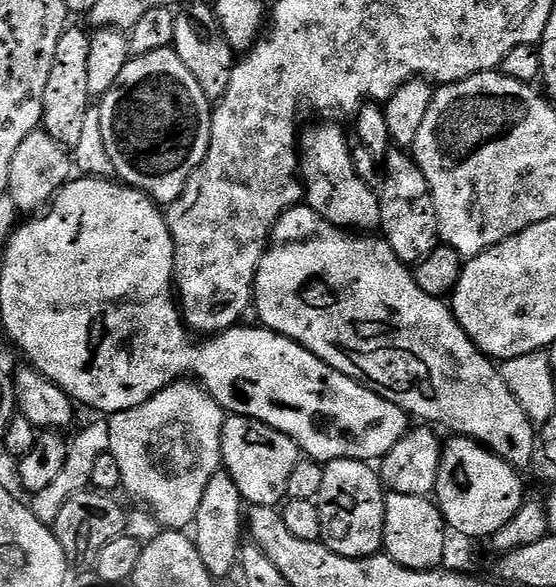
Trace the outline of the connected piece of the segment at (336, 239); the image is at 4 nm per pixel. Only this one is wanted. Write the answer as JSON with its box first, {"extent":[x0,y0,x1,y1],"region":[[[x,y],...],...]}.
{"extent":[254,204,538,468],"region":[[[307,204],[291,206],[276,222],[276,227],[273,228],[272,236],[268,240],[268,250],[258,264],[254,287],[254,313],[261,327],[294,340],[299,346],[304,346],[314,356],[330,364],[330,368],[350,376],[355,382],[368,386],[378,396],[390,400],[390,404],[398,404],[398,408],[402,408],[413,419],[421,418],[424,421],[421,423],[431,424],[436,428],[445,426],[446,429],[452,430],[448,432],[453,435],[473,438],[475,442],[479,442],[481,446],[487,446],[499,458],[517,468],[530,465],[532,453],[537,453],[538,434],[534,429],[534,424],[526,416],[526,412],[520,407],[518,400],[510,392],[510,388],[506,388],[506,380],[500,375],[497,363],[487,354],[483,354],[470,340],[470,336],[466,336],[466,332],[452,315],[447,301],[441,300],[437,295],[422,292],[422,288],[418,288],[413,271],[402,260],[398,260],[398,256],[394,256],[394,248],[390,248],[390,244],[385,242],[383,237],[357,236],[341,227],[333,226]]]}

